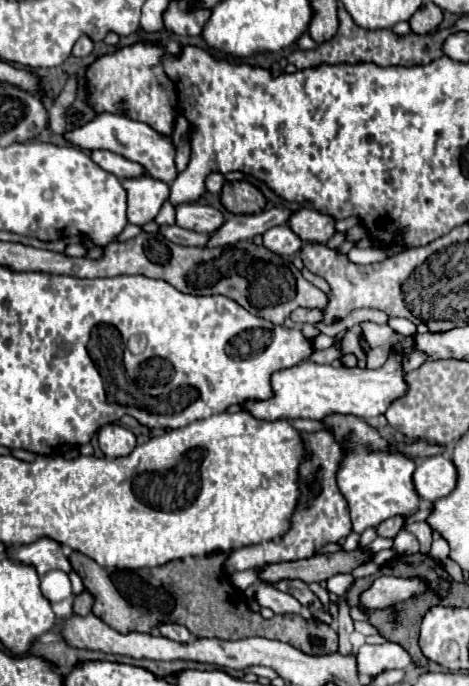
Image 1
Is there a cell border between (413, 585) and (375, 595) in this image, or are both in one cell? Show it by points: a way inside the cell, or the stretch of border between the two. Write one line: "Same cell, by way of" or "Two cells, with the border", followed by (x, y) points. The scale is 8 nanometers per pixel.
Same cell, by way of (394, 594)

